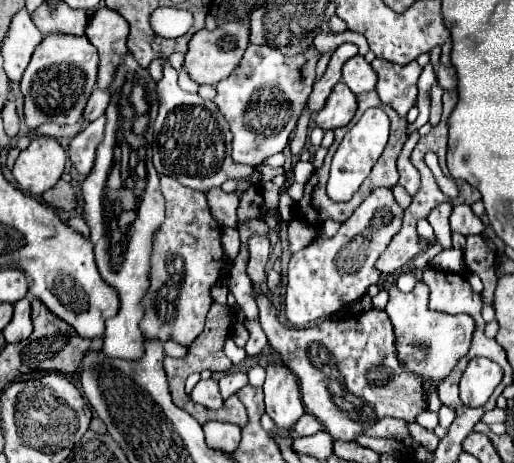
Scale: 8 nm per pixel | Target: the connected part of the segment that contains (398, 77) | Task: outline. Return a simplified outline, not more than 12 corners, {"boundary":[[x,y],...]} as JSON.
{"boundary":[[379,58],[377,94],[401,116],[415,106],[415,60],[401,66]]}

